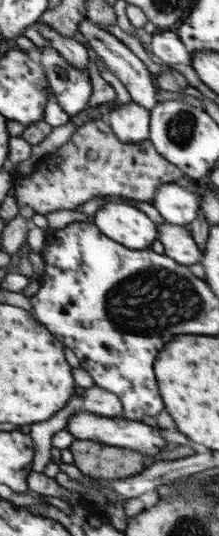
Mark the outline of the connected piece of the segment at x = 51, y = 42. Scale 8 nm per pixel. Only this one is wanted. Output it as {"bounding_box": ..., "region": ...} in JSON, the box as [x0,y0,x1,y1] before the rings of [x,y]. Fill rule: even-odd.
{"bounding_box":[35,20,91,72],"region":[[[41,20],[35,23],[35,26],[48,41],[48,46],[56,48],[57,52],[68,60],[73,67],[87,72],[87,69],[89,69],[89,63],[91,63],[91,57],[89,57],[87,49],[85,49],[79,41],[72,37],[64,36],[56,29],[53,29],[51,25],[47,25]]]}

